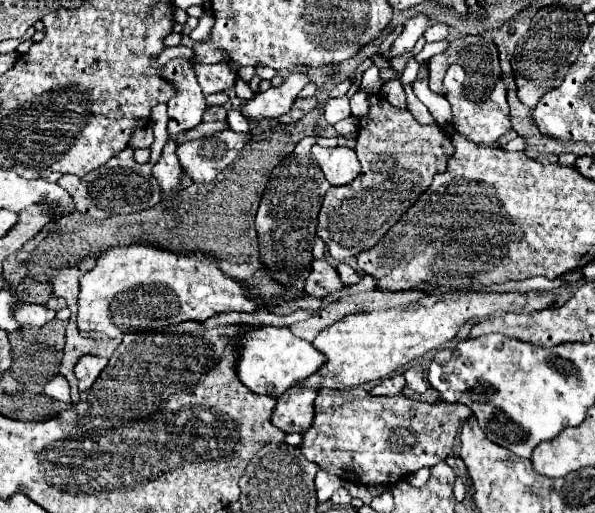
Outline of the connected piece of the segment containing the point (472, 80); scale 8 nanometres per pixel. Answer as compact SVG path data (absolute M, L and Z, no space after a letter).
M466 35L466 37L458 37L454 41L450 41L450 45L448 45L448 49L444 53L438 53L438 55L434 55L428 61L428 71L430 71L428 85L430 85L430 89L434 93L446 95L442 79L444 79L446 69L452 63L458 63L460 67L464 67L464 71L466 71L464 93L468 93L468 97L472 97L472 101L484 101L484 97L488 97L488 93L492 93L492 85L496 85L496 81L500 79L500 63L498 63L498 49L496 49L496 45L492 41L482 39L482 37Z

